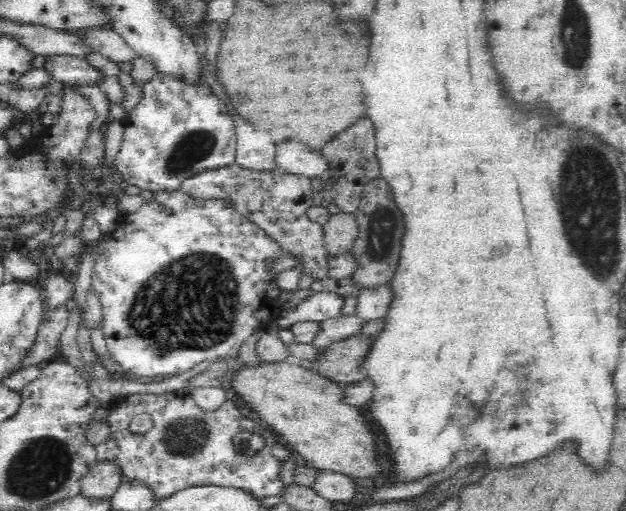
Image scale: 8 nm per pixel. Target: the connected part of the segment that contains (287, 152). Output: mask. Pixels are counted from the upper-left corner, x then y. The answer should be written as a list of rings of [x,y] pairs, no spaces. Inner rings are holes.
[[[286,141],[280,143],[276,149],[275,160],[277,167],[281,167],[289,174],[317,178],[328,169],[328,163],[323,160],[320,149],[312,149],[302,141]]]

